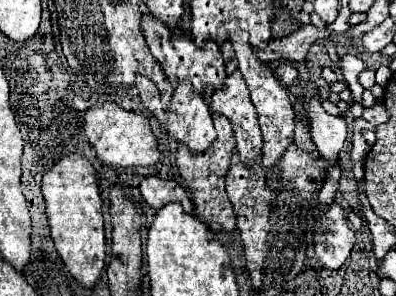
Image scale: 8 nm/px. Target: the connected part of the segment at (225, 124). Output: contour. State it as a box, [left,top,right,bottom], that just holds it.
[177,115,235,233]

